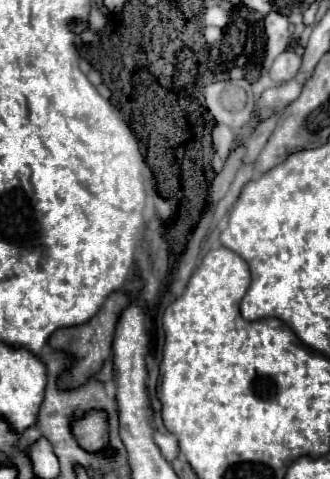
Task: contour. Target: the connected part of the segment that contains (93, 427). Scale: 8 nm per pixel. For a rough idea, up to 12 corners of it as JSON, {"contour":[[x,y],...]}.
{"contour":[[90,411],[74,423],[86,451],[108,443],[108,423],[102,411]]}

